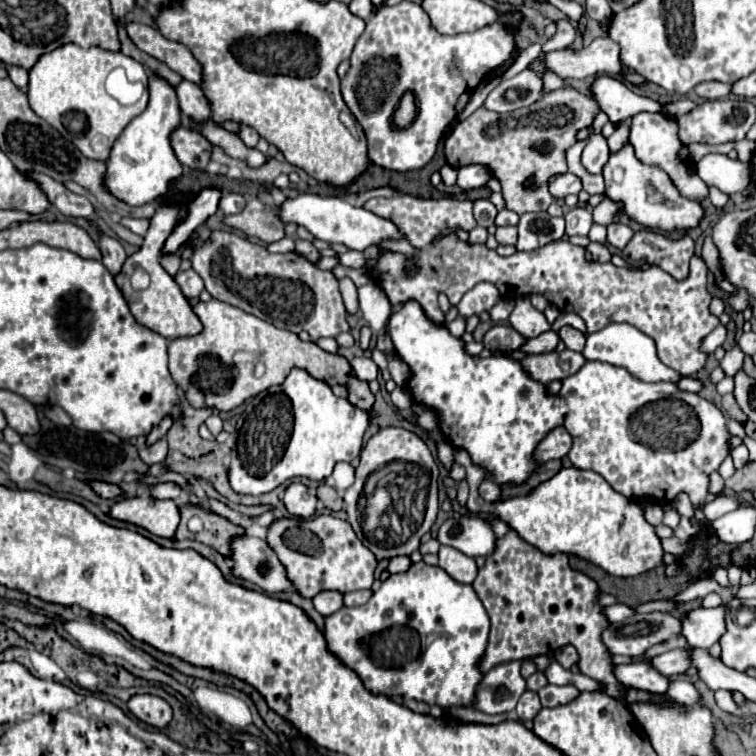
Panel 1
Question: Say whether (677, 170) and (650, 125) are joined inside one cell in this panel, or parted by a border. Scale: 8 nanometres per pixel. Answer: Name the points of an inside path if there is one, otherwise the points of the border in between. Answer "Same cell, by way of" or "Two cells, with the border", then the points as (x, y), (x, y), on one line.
Same cell, by way of (661, 151)

